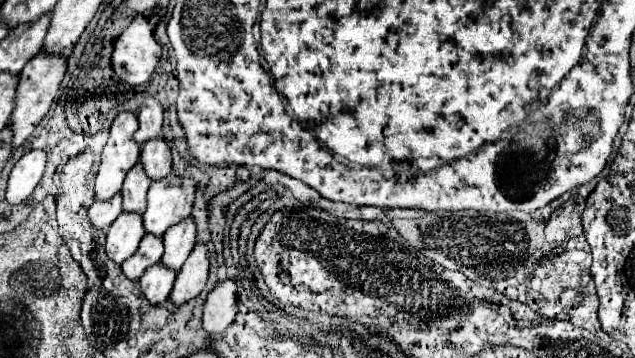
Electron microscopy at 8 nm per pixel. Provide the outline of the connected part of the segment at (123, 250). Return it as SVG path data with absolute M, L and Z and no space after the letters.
M121 213L107 231L105 243L107 257L117 265L123 265L123 261L137 251L137 245L143 235L145 235L143 219L135 213Z

